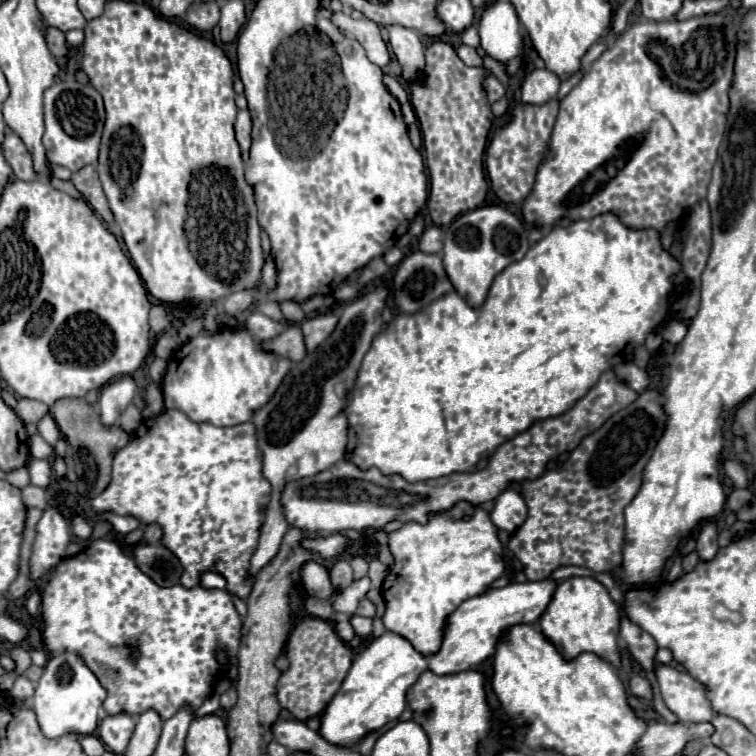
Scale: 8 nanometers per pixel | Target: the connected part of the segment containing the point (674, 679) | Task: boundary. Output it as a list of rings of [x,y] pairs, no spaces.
[[[658,666],[656,680],[664,704],[682,722],[696,724],[712,720],[714,710],[706,696],[706,688],[698,680],[692,680],[688,672],[680,672],[672,666]]]

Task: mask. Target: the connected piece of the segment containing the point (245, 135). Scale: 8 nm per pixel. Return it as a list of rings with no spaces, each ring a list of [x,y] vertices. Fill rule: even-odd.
[[[238,110],[234,130],[236,130],[236,140],[238,140],[238,144],[246,156],[250,150],[250,130],[252,130],[252,118],[250,118],[248,110]]]

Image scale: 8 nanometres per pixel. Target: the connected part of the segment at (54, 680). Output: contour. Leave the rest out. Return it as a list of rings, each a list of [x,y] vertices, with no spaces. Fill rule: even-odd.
[[[60,654],[52,656],[44,668],[42,678],[36,684],[36,692],[32,698],[32,710],[36,712],[36,720],[40,730],[48,738],[60,738],[66,734],[92,734],[98,722],[100,706],[106,698],[106,690],[100,686],[96,676],[84,666],[84,662],[76,654]]]

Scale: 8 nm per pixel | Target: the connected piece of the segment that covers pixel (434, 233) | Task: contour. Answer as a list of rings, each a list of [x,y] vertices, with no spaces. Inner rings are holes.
[[[430,226],[420,236],[420,250],[428,254],[440,254],[442,252],[442,232],[438,226]]]

